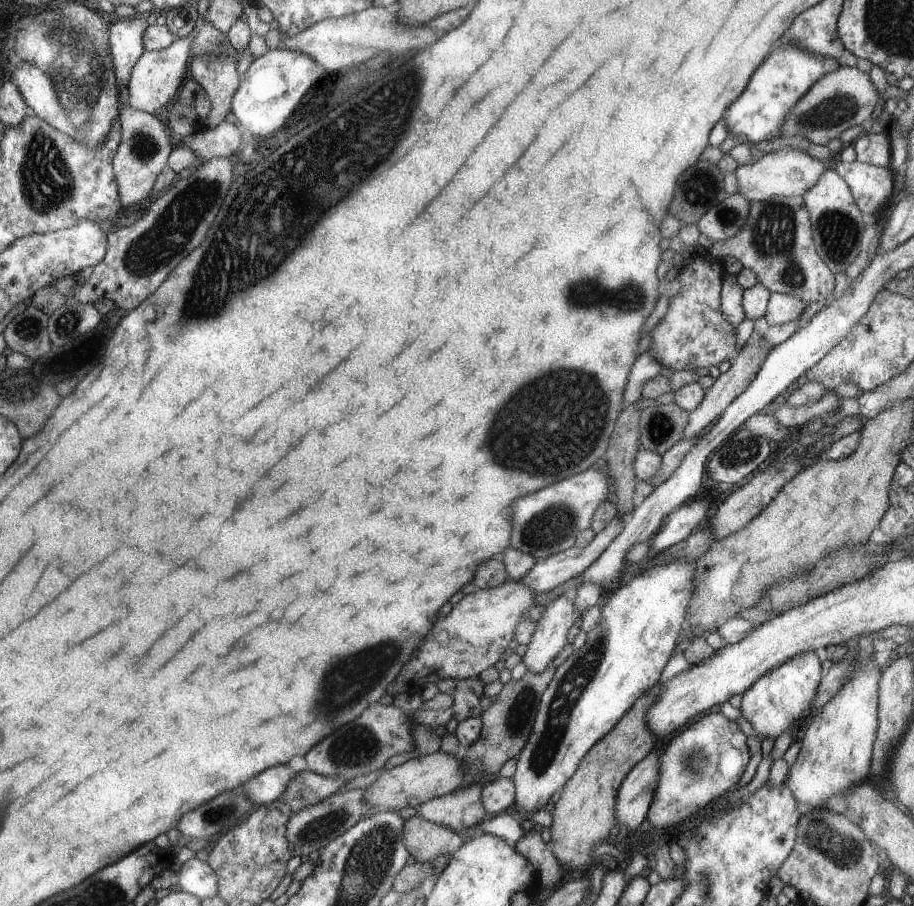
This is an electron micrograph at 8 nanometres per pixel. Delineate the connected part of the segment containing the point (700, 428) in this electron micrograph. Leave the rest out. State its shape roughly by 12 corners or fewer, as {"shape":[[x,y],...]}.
{"shape":[[755,333],[700,406],[683,438],[700,437],[756,378],[772,343]]}

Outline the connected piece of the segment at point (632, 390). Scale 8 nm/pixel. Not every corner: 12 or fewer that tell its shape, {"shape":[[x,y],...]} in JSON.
{"shape":[[652,351],[638,355],[625,386],[623,408],[642,398],[642,389],[660,375]]}

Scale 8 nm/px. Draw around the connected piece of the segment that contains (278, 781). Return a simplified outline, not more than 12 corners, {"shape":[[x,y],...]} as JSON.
{"shape":[[274,766],[240,790],[254,807],[276,802],[298,773]]}

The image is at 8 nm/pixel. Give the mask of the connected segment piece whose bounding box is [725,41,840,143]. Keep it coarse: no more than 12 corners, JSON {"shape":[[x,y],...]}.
{"shape":[[779,44],[726,111],[729,136],[780,138],[833,58]]}

